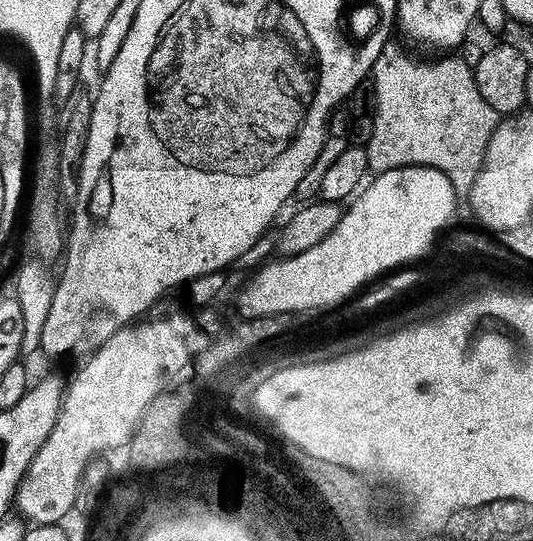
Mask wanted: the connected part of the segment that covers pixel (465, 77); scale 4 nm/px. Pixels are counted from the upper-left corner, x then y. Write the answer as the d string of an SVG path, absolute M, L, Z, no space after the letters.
M388 41L383 46L377 61L371 67L369 76L373 84L373 112L375 124L371 140L367 142L369 168L375 175L385 173L398 167L432 167L445 177L449 177L452 188L456 192L469 193L477 181L477 175L483 164L489 141L497 126L495 111L481 97L481 89L477 89L475 72L462 57L435 57L426 63L423 59L414 59L395 41Z

